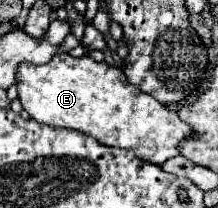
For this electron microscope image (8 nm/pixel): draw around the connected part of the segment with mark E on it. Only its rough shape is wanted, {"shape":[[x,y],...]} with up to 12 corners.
{"shape":[[20,64],[34,120],[164,164],[190,136],[120,68]]}

